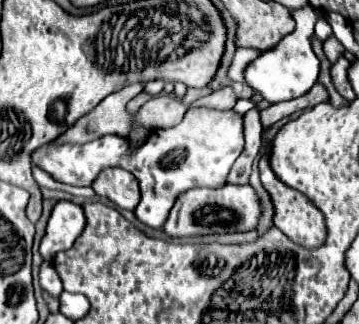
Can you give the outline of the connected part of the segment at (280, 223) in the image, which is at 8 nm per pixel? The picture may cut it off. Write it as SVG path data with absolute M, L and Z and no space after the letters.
M267 143L267 149L263 153L263 157L259 159L259 173L261 173L261 181L265 185L265 189L271 193L273 197L273 203L275 203L275 227L281 229L293 243L305 247L305 249L315 249L315 247L321 247L325 243L325 237L327 237L327 227L325 227L325 217L323 213L311 203L305 199L303 193L287 187L285 183L281 183L273 171L271 171L271 163L269 163L269 157L271 157L271 143Z

